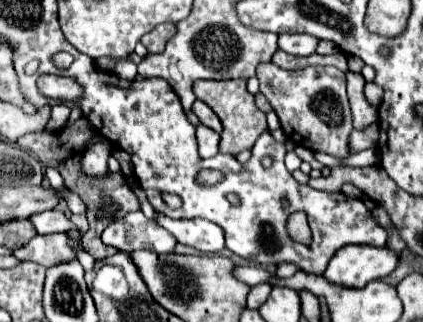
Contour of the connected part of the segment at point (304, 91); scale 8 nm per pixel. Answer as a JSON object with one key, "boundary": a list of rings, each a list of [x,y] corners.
{"boundary":[[[259,63],[257,79],[261,93],[277,113],[281,127],[289,141],[311,151],[333,153],[333,157],[347,157],[347,137],[351,127],[351,109],[345,91],[345,73],[335,67],[305,67],[287,71],[275,63]]]}

